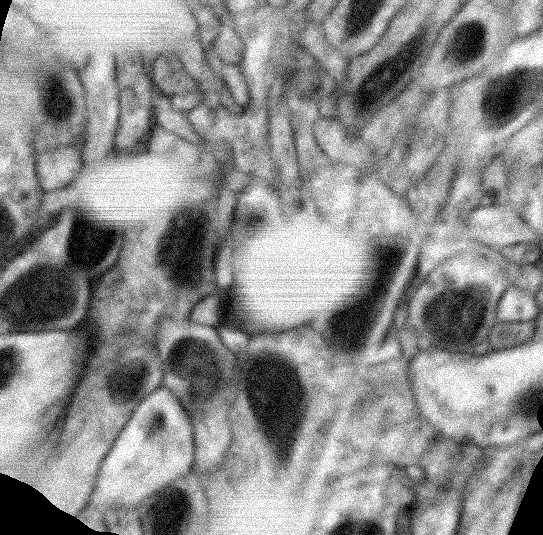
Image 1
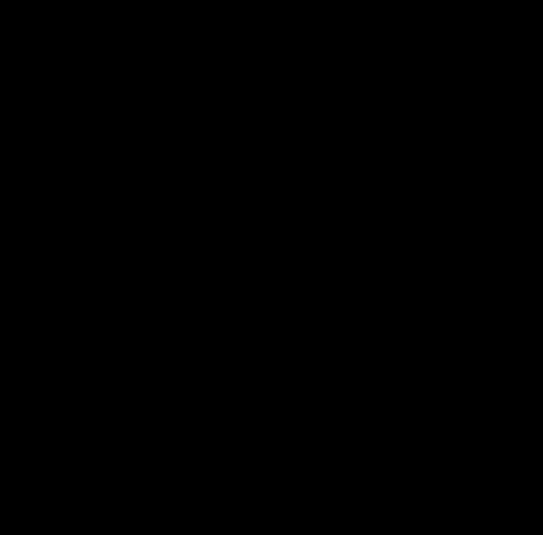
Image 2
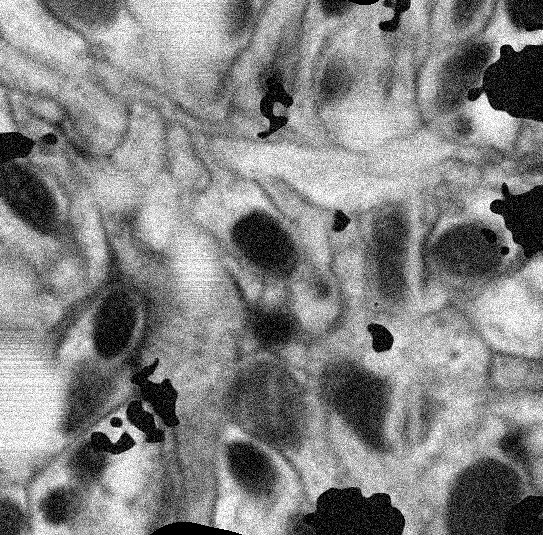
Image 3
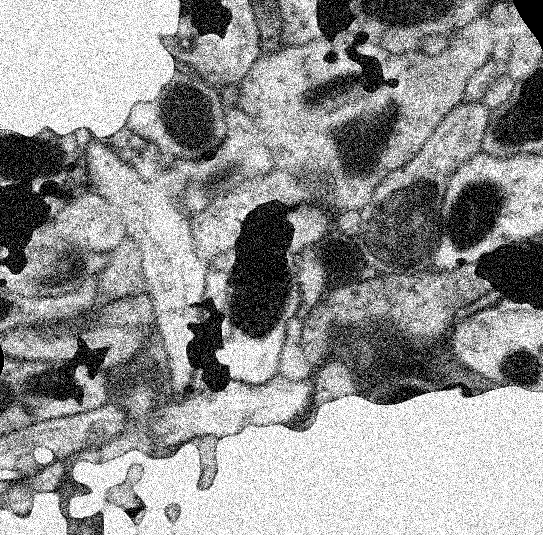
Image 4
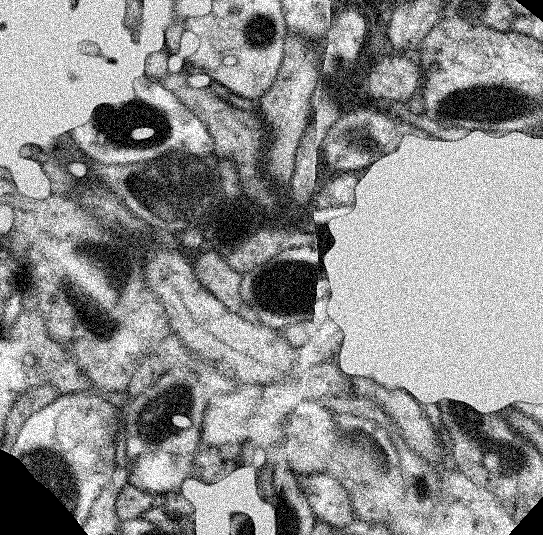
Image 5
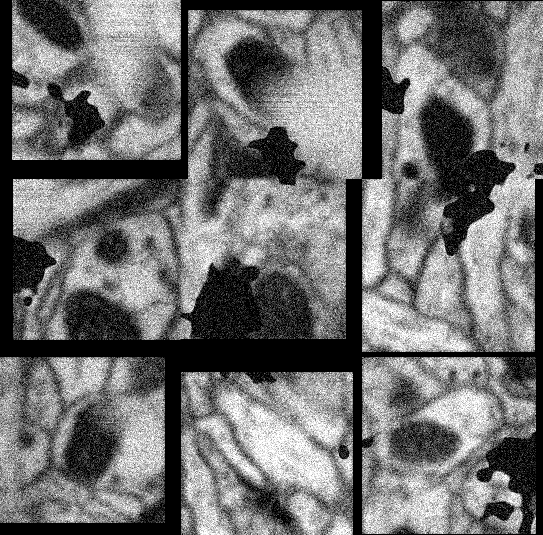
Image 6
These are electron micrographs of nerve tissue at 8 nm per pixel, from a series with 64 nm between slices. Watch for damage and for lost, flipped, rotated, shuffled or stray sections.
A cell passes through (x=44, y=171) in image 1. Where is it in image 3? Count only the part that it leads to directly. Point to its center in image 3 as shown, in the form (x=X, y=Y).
(x=65, y=275)

